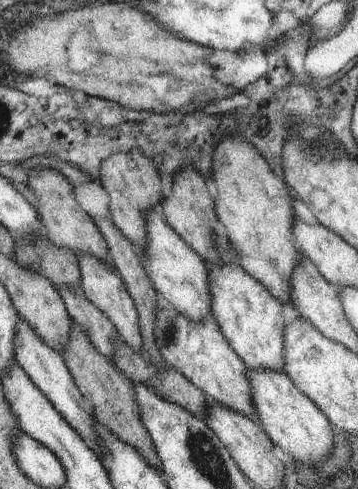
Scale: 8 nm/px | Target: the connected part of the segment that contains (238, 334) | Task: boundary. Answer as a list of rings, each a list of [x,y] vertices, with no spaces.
[[[214,237],[218,251],[227,256],[224,265],[209,265],[210,295],[212,295],[211,315],[220,326],[227,342],[248,368],[286,373],[286,353],[284,353],[284,319],[282,304],[271,296],[270,290],[256,283],[238,265],[238,257],[226,237]]]

